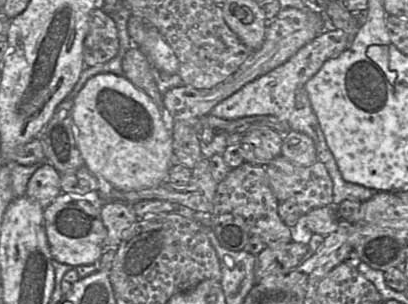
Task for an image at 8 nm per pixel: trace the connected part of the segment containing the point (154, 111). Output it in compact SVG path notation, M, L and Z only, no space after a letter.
M101 73L89 78L74 98L73 122L84 166L116 189L130 191L158 186L167 180L171 166L176 163L173 137L167 131L156 103L123 75Z

